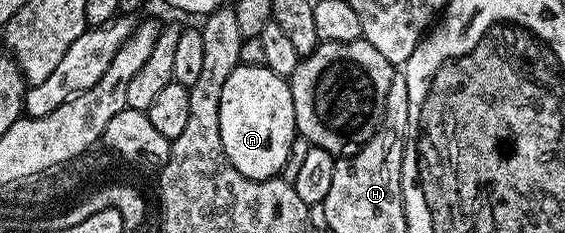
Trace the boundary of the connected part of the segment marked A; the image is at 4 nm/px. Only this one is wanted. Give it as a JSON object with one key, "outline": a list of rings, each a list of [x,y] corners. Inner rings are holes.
{"outline":[[[240,64],[221,90],[221,146],[247,180],[278,177],[297,135],[290,83],[265,66]]]}

